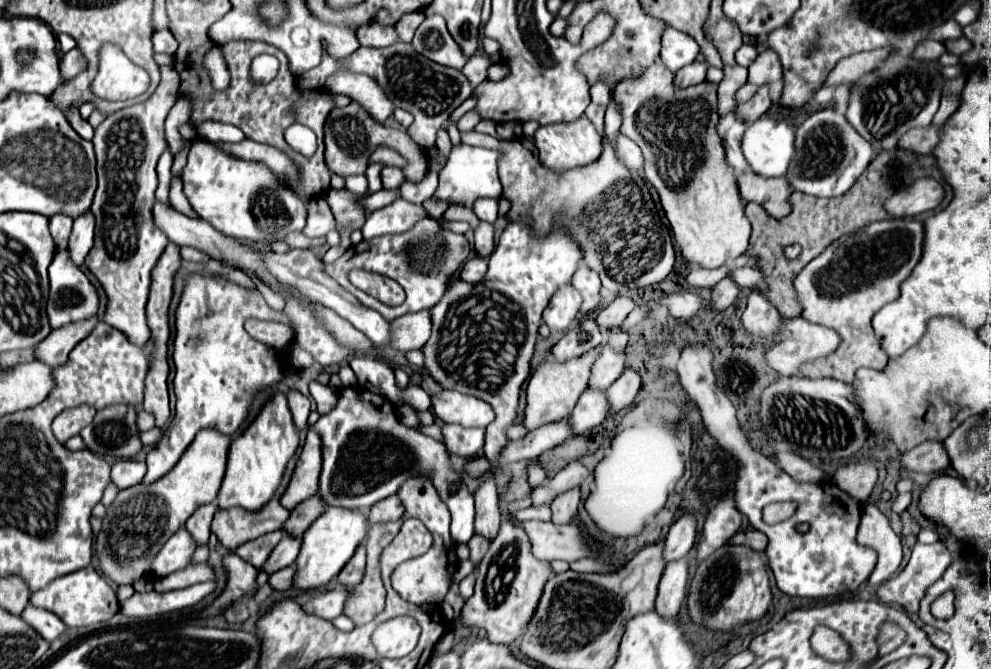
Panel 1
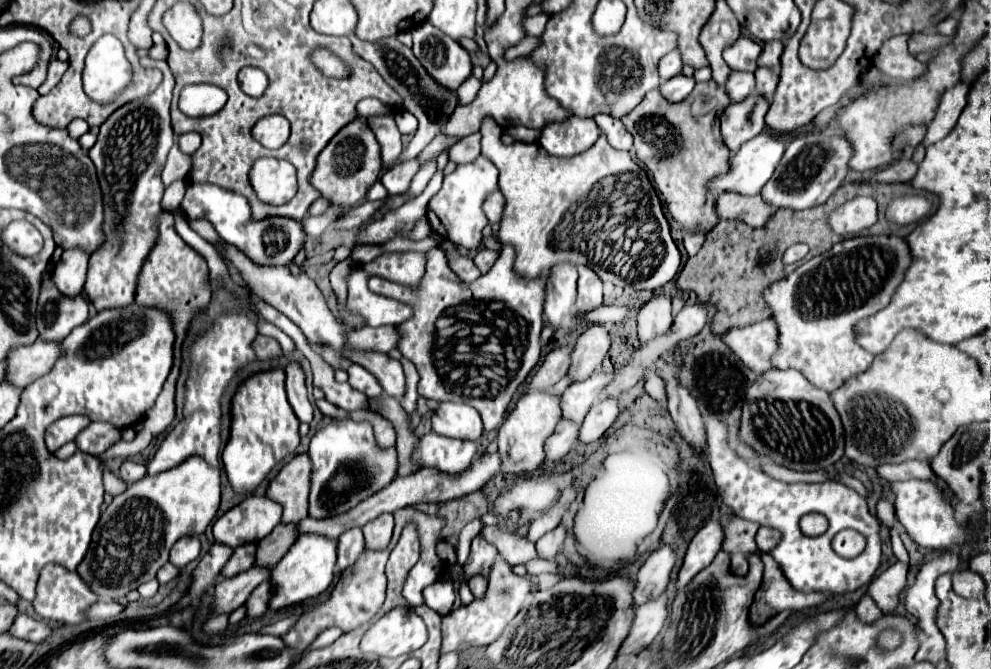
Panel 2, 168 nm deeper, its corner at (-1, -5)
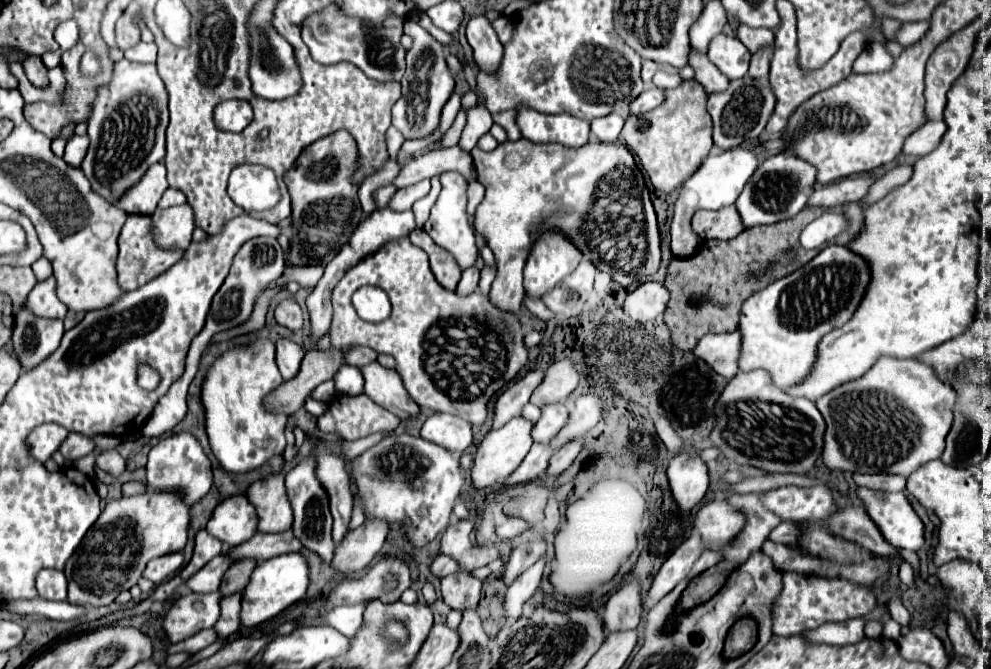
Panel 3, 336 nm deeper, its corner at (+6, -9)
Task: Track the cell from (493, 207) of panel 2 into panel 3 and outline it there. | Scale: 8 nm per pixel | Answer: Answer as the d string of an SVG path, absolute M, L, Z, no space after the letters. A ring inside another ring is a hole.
M469 180L469 190L467 190L467 214L469 216L475 214L475 208L479 206L483 194L485 194L483 186L477 180Z

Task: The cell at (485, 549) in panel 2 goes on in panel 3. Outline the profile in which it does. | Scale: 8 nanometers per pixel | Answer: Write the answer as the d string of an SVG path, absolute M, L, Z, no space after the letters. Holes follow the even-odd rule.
M461 570L457 574L445 576L441 580L441 592L443 600L449 608L453 610L469 610L477 608L479 604L479 594L481 594L481 580L473 578L469 572Z

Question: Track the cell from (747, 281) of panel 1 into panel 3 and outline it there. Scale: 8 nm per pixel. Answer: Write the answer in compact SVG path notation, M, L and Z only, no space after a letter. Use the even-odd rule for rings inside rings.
M733 148L729 152L709 154L701 166L683 182L681 192L675 200L673 208L673 222L671 222L671 250L675 256L693 256L697 248L701 246L701 240L695 238L689 222L691 216L697 210L721 210L725 206L731 206L737 200L737 194L741 194L745 182L749 182L753 170L757 168L759 160L755 152L745 148Z

